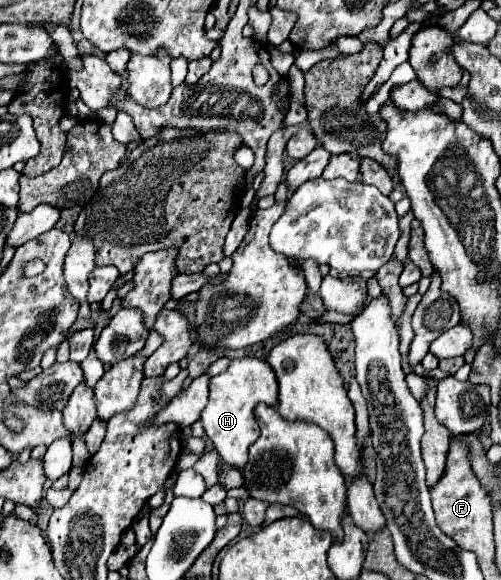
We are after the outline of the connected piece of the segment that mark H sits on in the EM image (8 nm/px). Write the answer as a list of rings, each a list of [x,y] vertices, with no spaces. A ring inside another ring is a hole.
[[[251,356],[235,358],[225,372],[211,378],[209,404],[203,408],[199,420],[225,464],[241,468],[247,462],[247,450],[259,438],[259,426],[253,416],[253,408],[259,402],[269,406],[277,404],[277,378],[265,360]]]

